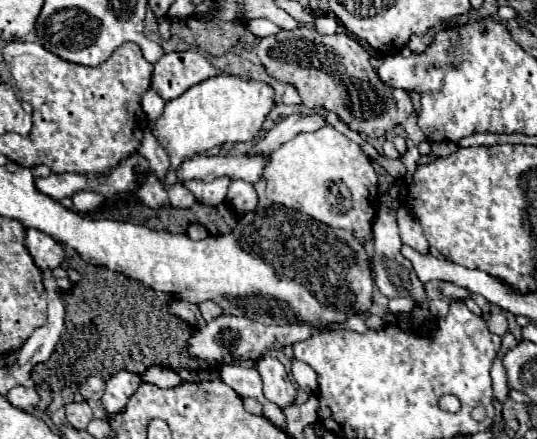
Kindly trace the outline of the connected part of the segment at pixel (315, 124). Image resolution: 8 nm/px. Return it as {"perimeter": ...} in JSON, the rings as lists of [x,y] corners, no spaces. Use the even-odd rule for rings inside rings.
{"perimeter":[[[292,114],[292,116],[284,118],[282,122],[278,122],[270,132],[266,132],[266,136],[262,140],[258,140],[258,144],[254,148],[250,148],[250,152],[270,154],[276,148],[280,148],[284,142],[292,140],[296,134],[316,132],[326,124],[328,122],[320,114]]]}

